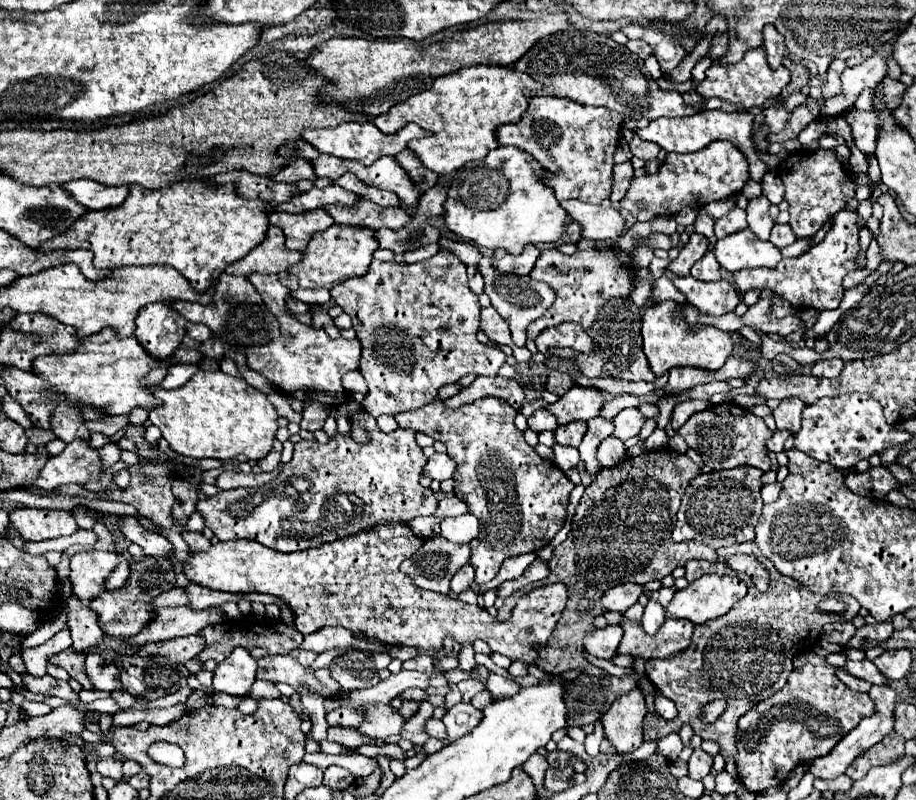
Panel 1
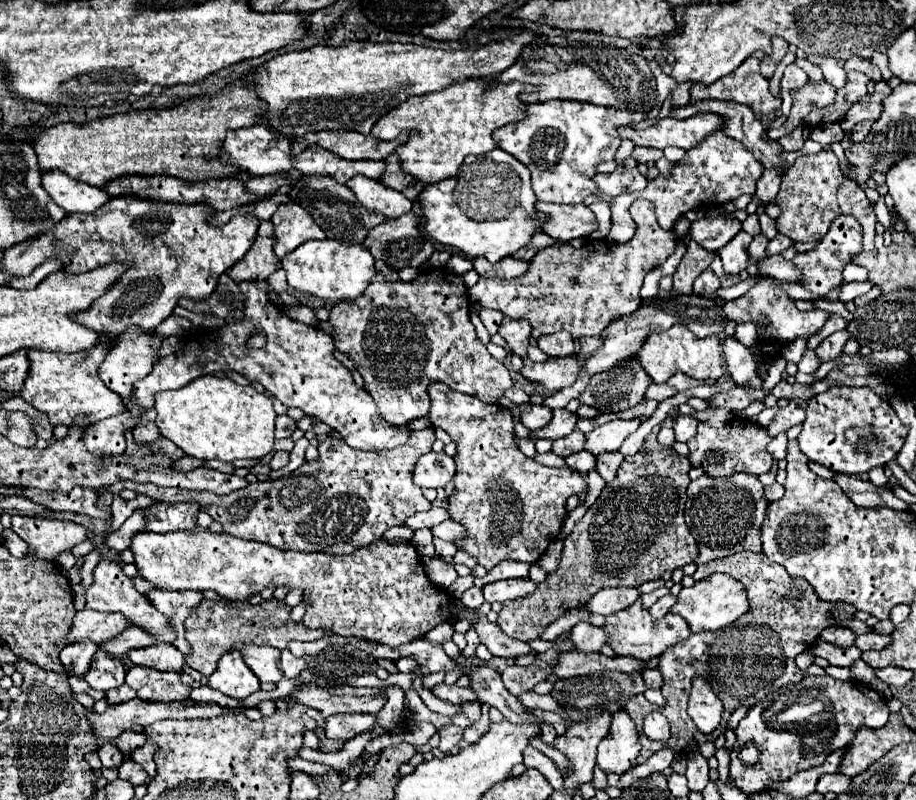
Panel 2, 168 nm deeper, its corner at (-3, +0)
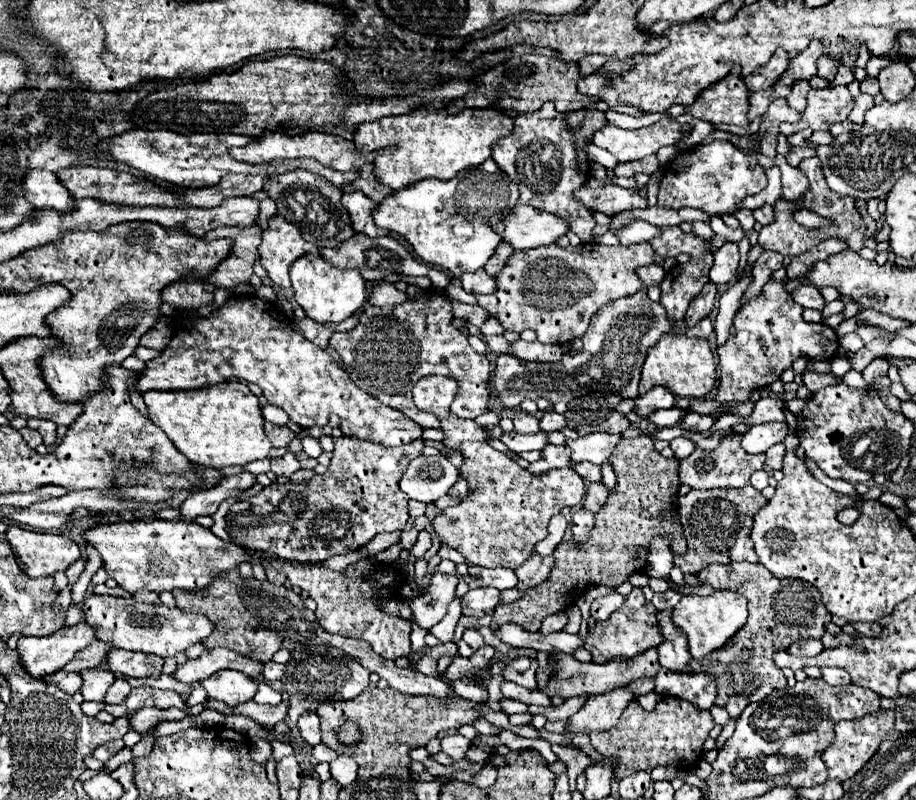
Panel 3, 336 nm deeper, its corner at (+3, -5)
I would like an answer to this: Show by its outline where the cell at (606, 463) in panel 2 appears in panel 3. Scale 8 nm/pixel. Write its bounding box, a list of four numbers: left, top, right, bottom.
[583,482,609,512]

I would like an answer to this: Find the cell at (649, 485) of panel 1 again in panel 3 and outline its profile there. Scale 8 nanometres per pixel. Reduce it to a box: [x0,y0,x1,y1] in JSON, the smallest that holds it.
[489,438,687,632]

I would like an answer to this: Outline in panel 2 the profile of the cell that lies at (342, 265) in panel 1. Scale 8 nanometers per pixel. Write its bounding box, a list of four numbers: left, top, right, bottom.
[281,241,375,303]

